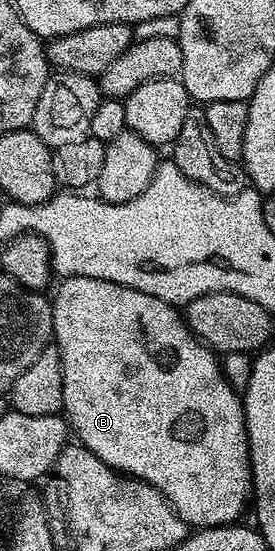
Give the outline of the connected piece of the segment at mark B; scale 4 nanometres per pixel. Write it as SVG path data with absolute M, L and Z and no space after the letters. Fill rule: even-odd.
M65 277L59 282L60 290L57 291L56 297L51 298L52 303L52 332L54 334L55 348L60 351L62 359L62 395L64 396L63 416L66 418L71 432L74 434L75 440L88 448L94 455L98 455L98 459L102 463L106 463L108 468L115 469L121 475L127 475L129 478L145 481L147 485L154 486L162 496L171 503L174 511L179 517L188 524L189 527L195 527L197 530L212 529L215 525L231 525L239 522L240 517L244 513L244 508L249 508L252 492L252 464L250 463L250 451L248 450L248 428L246 427L246 419L244 418L244 403L239 392L236 392L221 369L221 358L217 356L213 350L209 349L204 342L188 330L188 323L184 320L184 314L177 306L166 303L162 299L158 299L154 295L146 295L146 291L134 291L134 287L126 287L118 283L110 283L106 279L90 279L89 277Z

